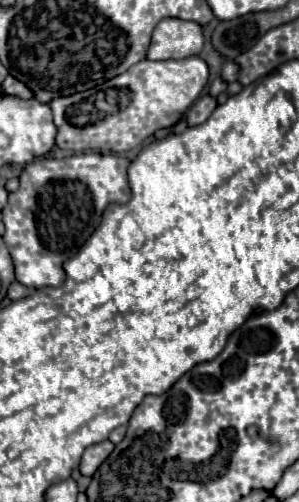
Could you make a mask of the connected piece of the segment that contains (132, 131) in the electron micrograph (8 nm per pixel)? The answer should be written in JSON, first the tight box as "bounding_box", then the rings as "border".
{"bounding_box":[49,56,207,152],"border":[[[199,56],[183,58],[183,60],[141,60],[133,64],[127,72],[111,78],[101,86],[101,90],[125,90],[129,94],[129,106],[125,110],[119,110],[113,116],[105,116],[97,124],[87,124],[87,126],[75,126],[67,120],[67,110],[83,102],[91,96],[91,92],[77,94],[73,98],[55,98],[49,106],[53,110],[53,118],[57,124],[57,146],[63,150],[111,150],[111,152],[127,152],[131,148],[137,148],[143,140],[153,136],[161,128],[175,126],[187,108],[197,100],[201,94],[203,86],[207,84],[207,64]]]}

